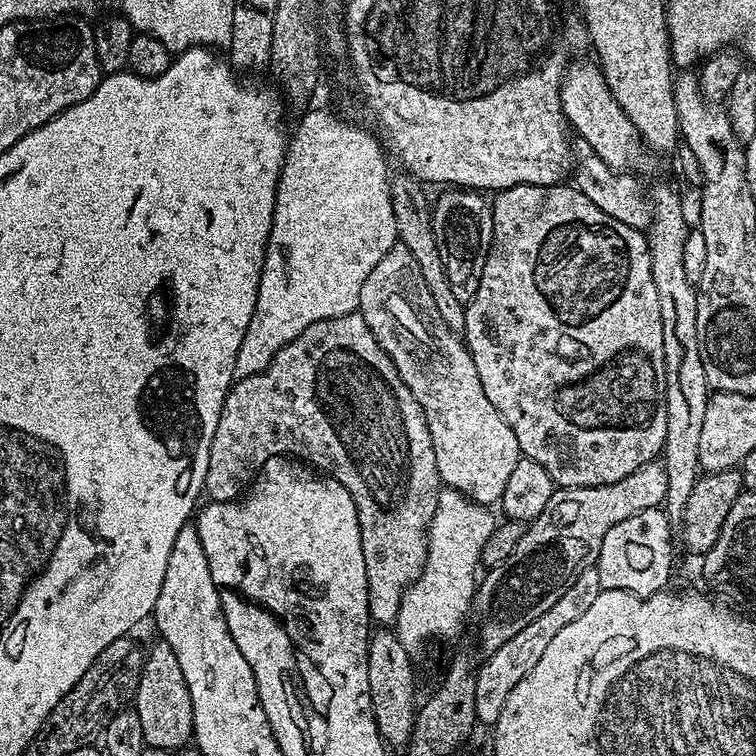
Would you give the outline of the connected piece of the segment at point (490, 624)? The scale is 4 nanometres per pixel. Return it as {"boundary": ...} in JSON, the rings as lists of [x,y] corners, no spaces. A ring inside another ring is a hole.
{"boundary":[[[660,462],[643,464],[638,470],[634,470],[634,474],[622,478],[622,482],[610,482],[606,486],[556,488],[550,494],[546,508],[538,514],[536,520],[525,527],[518,546],[514,546],[514,554],[510,554],[506,562],[487,569],[479,581],[474,601],[475,607],[480,607],[480,612],[484,615],[480,620],[479,647],[484,647],[485,653],[498,650],[502,642],[510,642],[510,638],[514,638],[518,630],[530,626],[534,618],[542,618],[542,614],[546,614],[546,610],[550,610],[550,606],[554,606],[554,602],[558,602],[558,598],[562,598],[562,594],[566,594],[566,590],[574,586],[578,574],[595,565],[602,550],[602,538],[606,538],[606,530],[610,530],[610,526],[618,526],[618,522],[626,522],[626,518],[642,510],[661,507],[667,489],[668,479],[664,473],[664,465]]]}

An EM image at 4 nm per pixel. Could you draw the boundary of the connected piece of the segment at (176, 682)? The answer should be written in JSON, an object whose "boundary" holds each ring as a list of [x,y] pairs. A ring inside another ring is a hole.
{"boundary":[[[157,639],[155,643],[146,652],[134,697],[134,711],[142,722],[147,747],[179,750],[193,739],[194,710],[190,704],[190,690],[186,686],[186,678],[182,678],[182,666],[178,666],[178,658],[174,658],[174,650],[170,650],[168,643],[162,639]]]}

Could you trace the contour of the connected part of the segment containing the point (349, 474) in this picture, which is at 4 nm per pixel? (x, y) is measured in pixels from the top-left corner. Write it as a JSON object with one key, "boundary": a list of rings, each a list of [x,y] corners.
{"boundary":[[[359,311],[351,312],[350,314],[342,314],[338,318],[326,318],[322,322],[314,322],[314,326],[306,326],[306,330],[302,330],[302,334],[298,334],[298,338],[294,338],[294,342],[290,342],[286,346],[282,346],[282,350],[278,350],[278,354],[274,354],[274,358],[270,362],[270,366],[266,366],[264,372],[254,374],[250,378],[242,378],[233,383],[232,388],[228,391],[226,402],[222,406],[222,414],[218,418],[218,430],[214,430],[214,438],[210,442],[210,462],[206,470],[206,478],[204,479],[204,492],[207,499],[212,502],[226,502],[227,500],[235,500],[251,485],[255,475],[259,472],[262,465],[272,456],[282,456],[287,454],[289,457],[295,458],[317,470],[321,473],[332,476],[338,482],[342,482],[342,486],[346,486],[346,490],[350,492],[350,498],[354,498],[354,510],[358,510],[358,530],[362,534],[362,558],[366,558],[366,582],[368,583],[368,614],[373,621],[376,620],[377,625],[392,626],[396,623],[396,615],[398,614],[398,606],[404,597],[404,591],[413,584],[422,574],[422,570],[426,566],[426,558],[428,557],[428,527],[434,518],[436,508],[440,504],[440,493],[442,485],[440,475],[438,474],[438,466],[434,462],[434,446],[430,442],[430,430],[426,426],[426,418],[422,414],[422,410],[418,406],[418,402],[414,398],[414,394],[410,394],[410,390],[402,382],[402,378],[396,372],[396,367],[392,364],[392,359],[380,349],[379,342],[374,338],[374,334],[370,330],[370,326],[366,326],[366,322],[361,318]]]}

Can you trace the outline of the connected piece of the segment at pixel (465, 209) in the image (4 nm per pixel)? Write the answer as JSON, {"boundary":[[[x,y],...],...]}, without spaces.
{"boundary":[[[449,187],[440,197],[436,204],[431,205],[432,233],[438,242],[438,254],[442,254],[442,266],[446,266],[446,278],[450,280],[450,286],[456,297],[462,301],[474,298],[474,290],[478,290],[478,282],[482,278],[482,266],[488,257],[488,251],[492,245],[492,206],[486,199],[483,200],[481,193],[467,188]]]}

